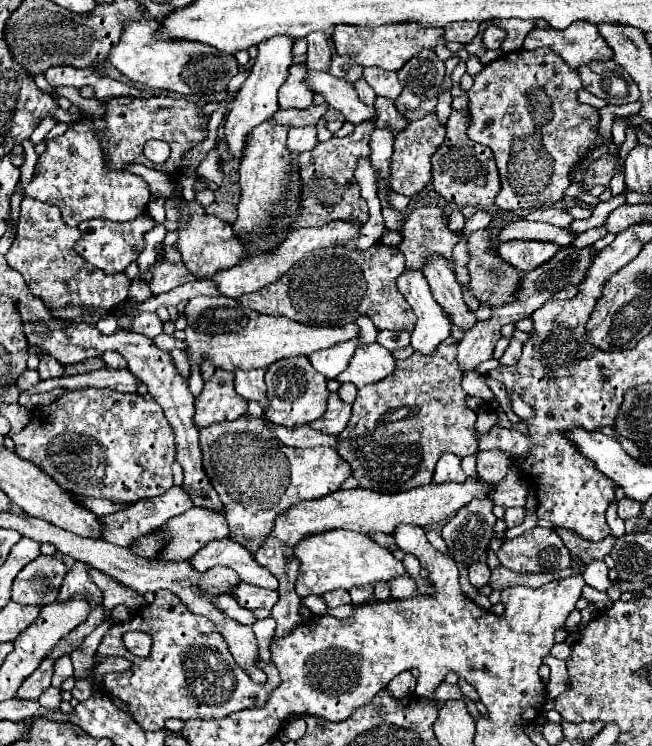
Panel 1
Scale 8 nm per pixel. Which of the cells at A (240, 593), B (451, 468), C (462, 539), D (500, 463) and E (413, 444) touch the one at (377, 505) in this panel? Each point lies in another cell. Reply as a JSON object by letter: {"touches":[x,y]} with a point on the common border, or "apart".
{"A":{"touches":[277,600]},"B":{"touches":[449,480]},"C":{"touches":[468,504]},"D":{"touches":[486,480]},"E":{"touches":[393,492]}}

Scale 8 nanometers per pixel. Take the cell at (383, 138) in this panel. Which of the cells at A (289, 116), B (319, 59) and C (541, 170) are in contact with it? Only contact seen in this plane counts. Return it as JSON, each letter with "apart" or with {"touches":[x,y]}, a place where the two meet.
{"A":"apart","B":"apart","C":"apart"}

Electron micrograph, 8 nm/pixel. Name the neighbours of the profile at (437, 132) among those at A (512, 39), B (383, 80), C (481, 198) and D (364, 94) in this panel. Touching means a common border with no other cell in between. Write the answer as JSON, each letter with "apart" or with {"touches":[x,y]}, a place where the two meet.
{"A":"apart","B":"apart","C":{"touches":[436,151]},"D":"apart"}

